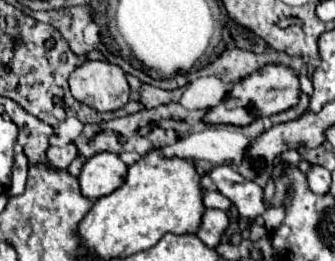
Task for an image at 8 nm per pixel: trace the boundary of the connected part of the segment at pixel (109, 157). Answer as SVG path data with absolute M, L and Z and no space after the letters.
M98 153L90 157L80 173L80 189L88 199L98 199L116 191L126 179L128 165L116 153Z

